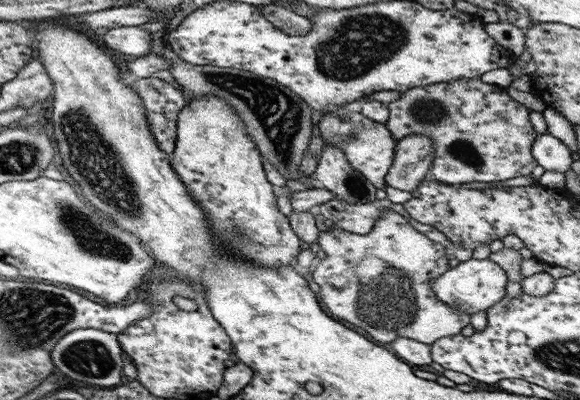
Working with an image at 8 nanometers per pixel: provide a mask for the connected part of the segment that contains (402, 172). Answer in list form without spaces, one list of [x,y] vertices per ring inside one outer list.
[[[407,135],[395,142],[393,162],[384,177],[384,184],[412,192],[429,172],[433,160],[433,141],[427,135]]]

